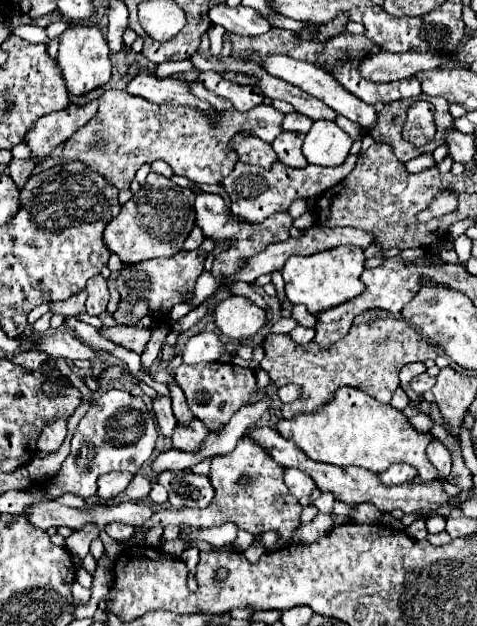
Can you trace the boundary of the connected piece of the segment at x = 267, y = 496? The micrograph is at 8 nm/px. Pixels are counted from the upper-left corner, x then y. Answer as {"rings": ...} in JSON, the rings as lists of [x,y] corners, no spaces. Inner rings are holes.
{"rings":[[[244,437],[236,445],[236,449],[228,455],[212,457],[210,467],[210,483],[216,489],[214,501],[200,511],[188,509],[162,509],[150,519],[148,527],[152,525],[222,525],[222,523],[236,523],[246,531],[258,535],[264,531],[276,531],[284,543],[292,543],[292,533],[300,527],[300,513],[302,505],[288,493],[284,485],[284,467],[272,461],[272,457],[264,451],[264,447],[256,447],[252,439]]]}

